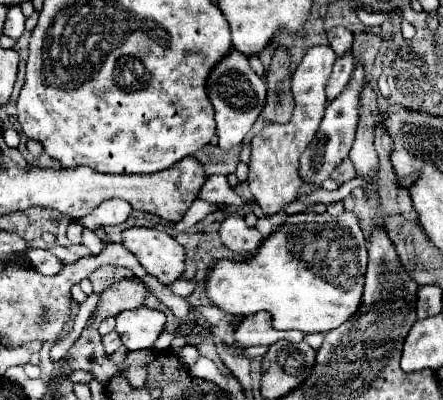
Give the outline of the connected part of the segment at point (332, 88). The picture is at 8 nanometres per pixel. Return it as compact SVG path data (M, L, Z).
M347 52L345 56L337 58L335 66L333 66L333 72L331 72L331 78L327 82L327 88L325 88L325 94L327 94L327 102L335 100L339 96L339 92L343 92L343 88L347 86L349 82L349 76L353 72L353 54Z

